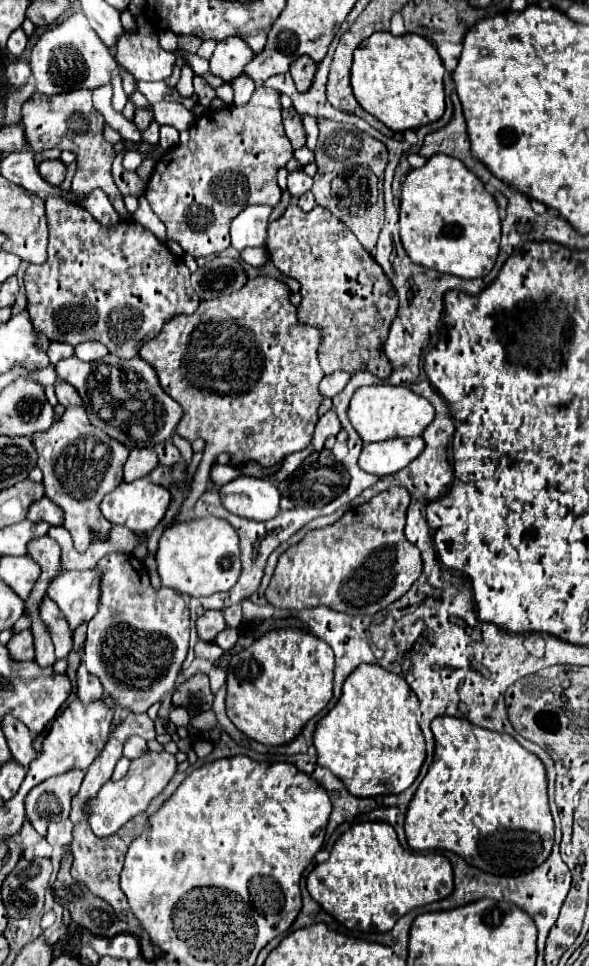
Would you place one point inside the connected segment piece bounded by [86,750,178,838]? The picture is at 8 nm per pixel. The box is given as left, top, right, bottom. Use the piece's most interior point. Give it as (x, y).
(117, 802)

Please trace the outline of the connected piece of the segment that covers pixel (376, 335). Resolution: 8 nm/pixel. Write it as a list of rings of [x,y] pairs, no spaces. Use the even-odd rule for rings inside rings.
[[[290,204],[286,212],[268,226],[266,252],[282,274],[296,278],[302,286],[298,322],[320,330],[322,338],[318,346],[318,360],[324,374],[332,374],[336,370],[346,370],[350,374],[368,370],[378,378],[388,378],[390,366],[384,358],[382,344],[398,310],[398,294],[376,260],[362,248],[358,238],[338,218],[334,218],[330,210],[316,206],[312,212],[302,212],[296,204]]]

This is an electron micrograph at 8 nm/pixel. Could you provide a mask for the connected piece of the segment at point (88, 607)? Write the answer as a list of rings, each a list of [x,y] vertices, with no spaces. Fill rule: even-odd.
[[[96,570],[62,572],[48,586],[48,598],[58,604],[70,628],[78,628],[96,614],[100,598],[100,574]]]

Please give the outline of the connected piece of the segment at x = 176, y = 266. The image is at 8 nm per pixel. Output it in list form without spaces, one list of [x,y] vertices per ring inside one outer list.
[[[50,196],[46,200],[46,216],[48,216],[48,230],[50,230],[50,242],[48,242],[48,260],[44,264],[30,264],[24,276],[24,286],[26,286],[26,294],[28,294],[28,314],[30,320],[34,324],[36,330],[44,332],[52,342],[66,342],[70,346],[78,346],[86,340],[96,340],[102,342],[110,354],[116,354],[118,358],[132,358],[138,354],[138,348],[148,340],[154,338],[164,322],[168,322],[168,318],[174,318],[176,314],[192,314],[196,310],[196,306],[200,304],[200,298],[196,298],[192,286],[190,286],[190,270],[186,268],[186,264],[174,256],[168,246],[164,242],[160,242],[150,230],[146,230],[144,226],[136,224],[134,220],[124,220],[120,222],[120,226],[100,226],[100,222],[96,222],[84,208],[76,206],[74,202],[62,198],[62,196]]]

